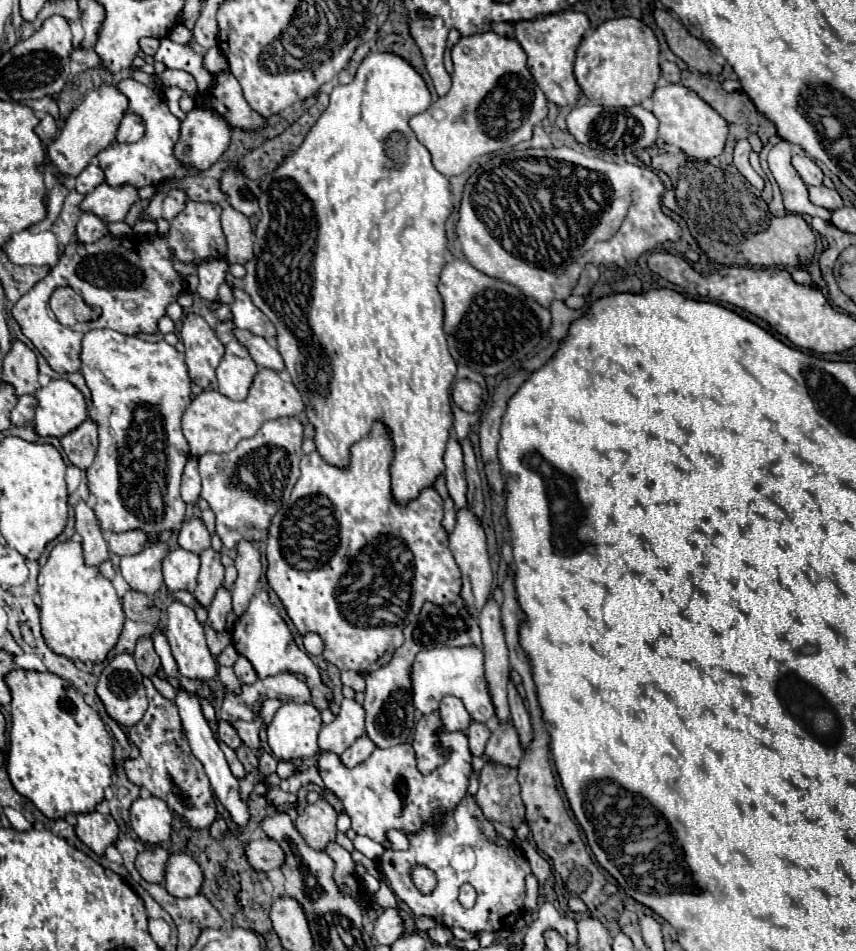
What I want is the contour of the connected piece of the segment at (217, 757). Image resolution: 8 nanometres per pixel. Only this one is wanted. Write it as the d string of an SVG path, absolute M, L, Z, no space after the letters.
M180 690L178 696L176 696L176 706L178 706L180 718L182 718L184 734L186 734L186 738L188 738L190 748L192 748L192 754L202 762L202 766L204 766L208 778L210 778L210 784L212 784L212 790L214 790L216 798L218 798L220 804L230 812L230 820L232 820L236 826L244 828L244 826L248 824L248 820L250 820L248 802L240 796L240 780L232 774L232 770L230 770L230 766L228 766L228 762L226 762L226 758L224 758L224 754L222 754L218 742L214 740L214 734L212 734L212 730L210 730L206 718L202 716L200 702L198 702L196 698L190 698L184 690Z

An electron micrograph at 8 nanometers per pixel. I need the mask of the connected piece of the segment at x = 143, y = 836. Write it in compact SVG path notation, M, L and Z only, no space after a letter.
M156 796L138 798L130 808L130 828L142 842L162 844L170 840L172 812L166 802Z

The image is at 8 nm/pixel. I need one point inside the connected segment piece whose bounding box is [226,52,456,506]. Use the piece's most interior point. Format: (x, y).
(358, 319)

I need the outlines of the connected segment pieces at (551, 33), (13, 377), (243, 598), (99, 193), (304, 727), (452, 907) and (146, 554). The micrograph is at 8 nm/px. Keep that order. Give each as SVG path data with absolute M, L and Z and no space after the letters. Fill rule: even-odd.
M564 10L556 14L542 16L538 20L522 20L514 24L516 38L528 56L528 70L536 84L544 90L546 98L556 106L576 106L580 96L580 86L574 78L574 56L584 32L590 28L590 20L582 12Z
M20 340L12 344L12 350L4 356L4 372L2 382L12 384L16 388L16 396L34 394L38 390L38 366L34 352L24 346Z
M240 540L236 550L238 550L238 556L236 556L238 578L232 588L232 608L236 616L242 616L258 586L258 580L262 574L262 562L260 562L260 552L252 542Z
M100 184L96 190L84 196L80 210L100 216L100 220L104 220L106 224L120 222L136 200L138 192L128 184L122 188L110 188L108 184Z
M284 702L268 726L268 746L284 762L314 756L320 728L320 712L312 704Z
M466 796L454 812L446 814L438 830L424 826L422 832L410 834L408 840L410 848L404 852L386 850L378 860L378 868L384 872L386 880L390 880L394 894L402 898L416 916L432 916L438 922L442 920L448 928L458 924L468 932L496 932L510 924L511 928L514 926L516 914L512 912L518 912L518 918L524 914L526 876L530 874L528 860L520 846L496 834L472 796ZM416 866L424 866L436 874L436 886L430 894L422 894L412 882L412 870ZM464 882L470 882L478 892L478 900L470 910L462 908L458 902L458 888Z
M148 542L140 554L124 556L120 560L120 572L132 590L146 596L154 596L162 586L160 562L166 554L166 542Z

